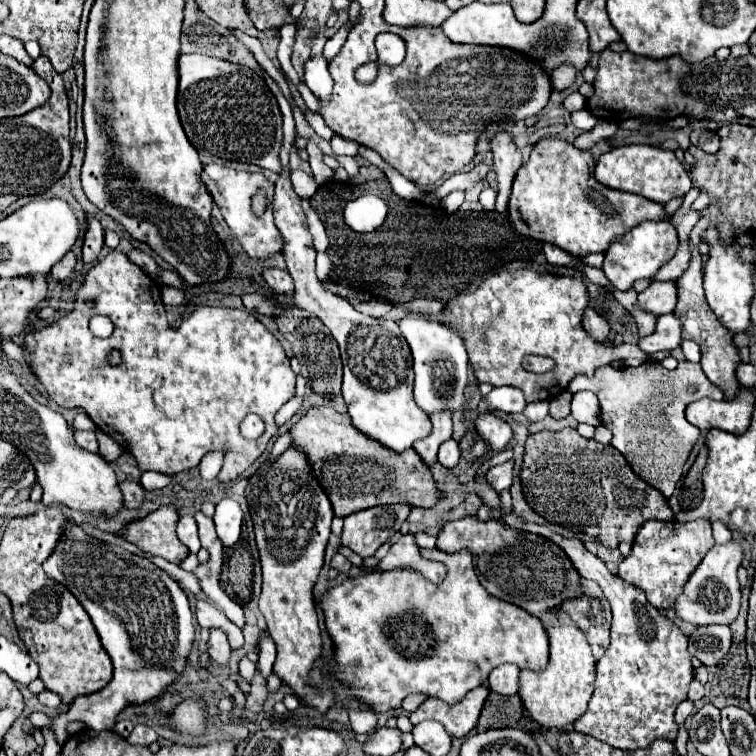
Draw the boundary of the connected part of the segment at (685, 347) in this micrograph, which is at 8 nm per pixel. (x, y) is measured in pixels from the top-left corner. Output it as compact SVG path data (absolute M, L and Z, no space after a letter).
M683 340L683 342L681 342L681 350L683 350L683 354L685 354L685 358L687 358L689 362L699 362L701 352L699 352L699 346L697 346L693 340Z

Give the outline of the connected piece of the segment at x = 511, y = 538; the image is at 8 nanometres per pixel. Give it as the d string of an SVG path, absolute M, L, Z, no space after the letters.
M465 516L455 522L447 522L437 536L437 546L443 552L459 552L467 548L475 554L475 572L489 594L517 604L533 616L541 616L551 608L559 608L561 602L583 596L581 576L565 552L551 540L509 528L501 520L481 522L475 516Z

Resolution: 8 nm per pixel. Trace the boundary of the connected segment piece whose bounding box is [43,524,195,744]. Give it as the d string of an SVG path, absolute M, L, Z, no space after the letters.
M75 524L65 530L61 542L53 550L53 556L43 562L43 570L49 578L57 580L59 584L69 588L69 592L73 592L79 598L79 602L91 616L95 630L101 638L101 644L107 650L107 654L111 656L113 668L115 668L111 682L103 690L93 692L89 696L75 698L73 704L69 706L67 714L53 718L53 724L49 728L55 732L57 742L63 744L67 740L65 726L73 720L85 722L87 728L91 728L91 730L113 730L115 718L125 706L145 704L145 702L157 700L161 694L165 694L165 690L173 682L177 682L177 678L187 668L187 658L189 658L189 652L191 652L191 646L195 640L195 626L193 626L193 614L191 614L191 606L189 606L189 598L187 598L185 590L165 570L157 568L151 560L147 560L143 556L123 550L117 544L87 536Z

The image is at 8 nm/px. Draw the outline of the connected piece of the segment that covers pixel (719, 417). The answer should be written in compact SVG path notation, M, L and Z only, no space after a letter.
M747 388L739 390L733 400L711 400L701 398L691 402L685 410L687 420L699 430L723 430L731 434L743 434L749 426L751 414L755 410L755 394Z

